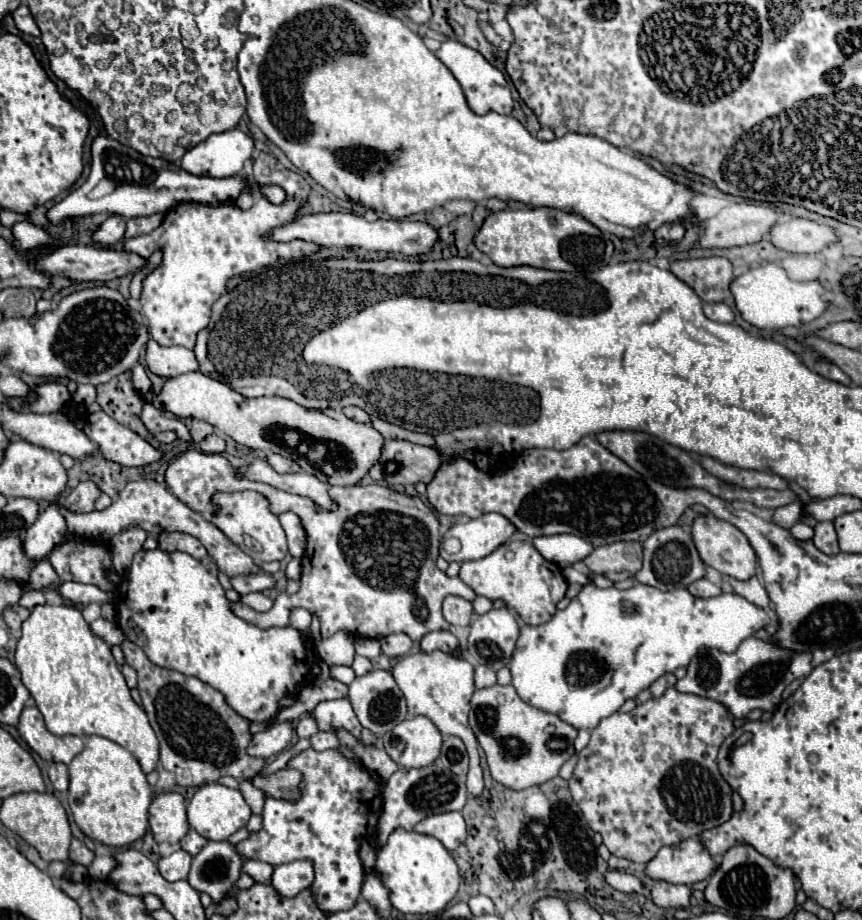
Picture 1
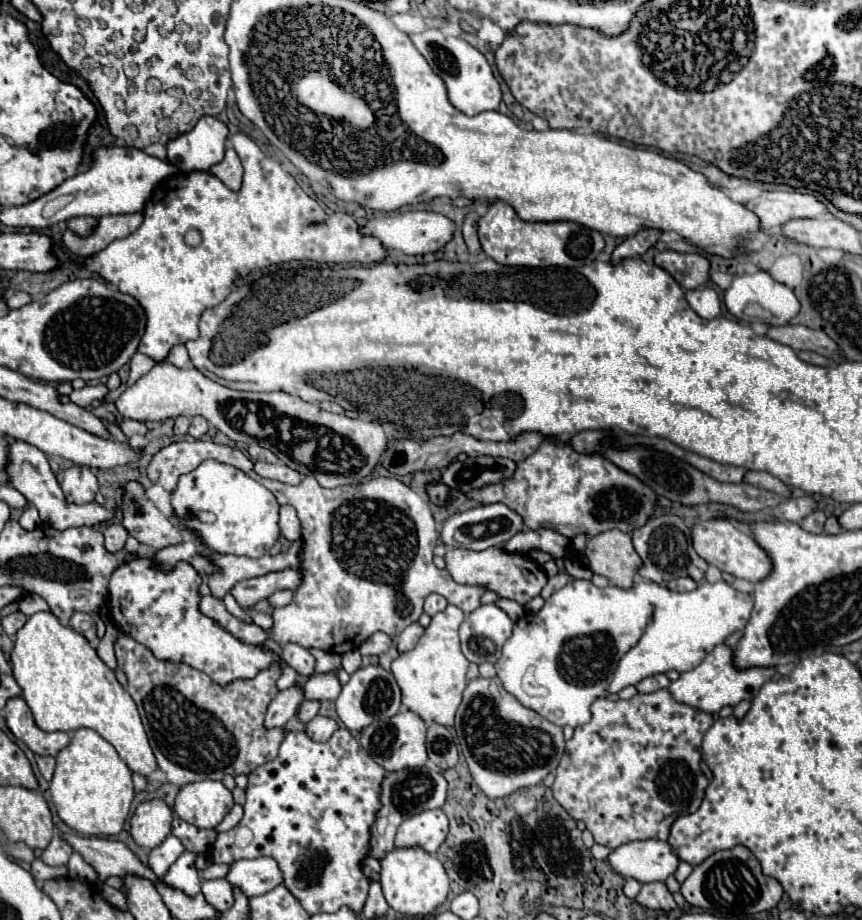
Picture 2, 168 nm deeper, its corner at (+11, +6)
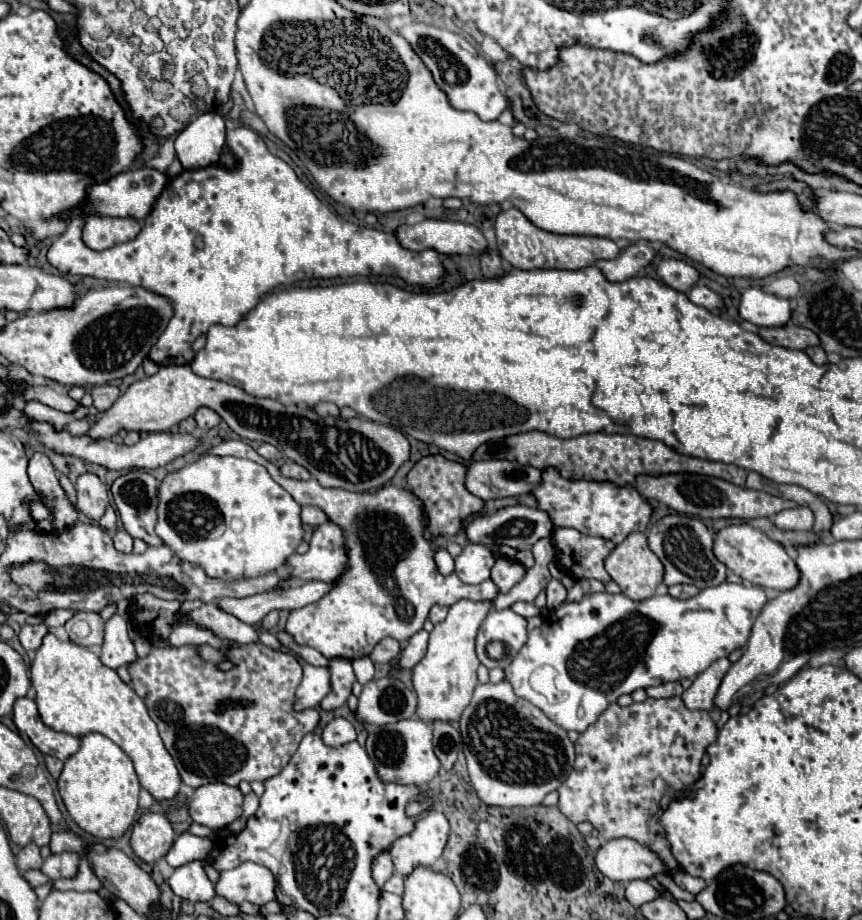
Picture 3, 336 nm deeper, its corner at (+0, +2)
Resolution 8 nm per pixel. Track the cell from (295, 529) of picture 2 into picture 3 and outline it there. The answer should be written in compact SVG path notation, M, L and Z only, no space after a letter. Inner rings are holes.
M304 506L300 518L302 518L302 524L306 524L306 526L320 526L328 520L326 514L316 506Z

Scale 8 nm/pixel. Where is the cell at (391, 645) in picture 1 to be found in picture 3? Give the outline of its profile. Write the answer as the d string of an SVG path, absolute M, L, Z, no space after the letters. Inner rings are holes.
M384 638L384 640L380 640L380 642L374 646L370 658L372 658L374 664L384 664L384 662L392 662L398 654L400 654L400 644L398 644L398 640L394 640L394 638Z

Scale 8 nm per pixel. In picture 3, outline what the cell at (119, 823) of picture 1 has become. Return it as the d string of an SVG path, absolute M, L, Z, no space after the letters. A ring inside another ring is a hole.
M86 734L80 738L80 750L70 756L58 778L58 792L72 820L88 834L106 840L120 838L132 824L138 810L140 780L132 760L102 734Z

